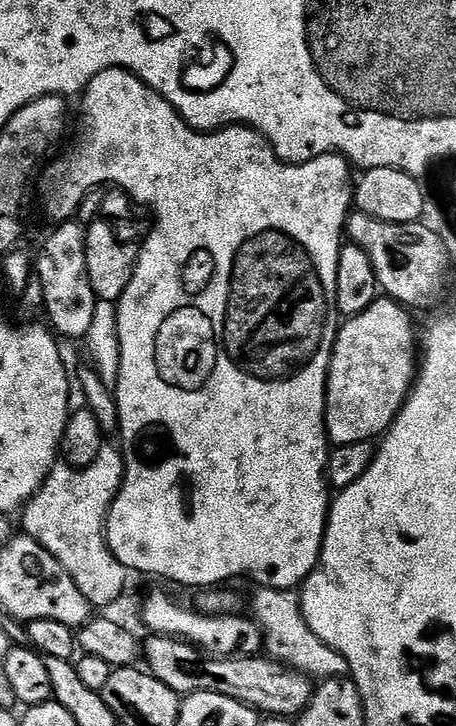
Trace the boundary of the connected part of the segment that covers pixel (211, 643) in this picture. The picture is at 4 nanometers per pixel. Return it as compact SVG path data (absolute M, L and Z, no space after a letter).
M152 592L144 600L144 624L149 633L158 636L172 636L184 640L209 656L231 658L233 656L254 656L261 651L262 637L259 627L247 615L208 616L195 607L179 604L168 592Z

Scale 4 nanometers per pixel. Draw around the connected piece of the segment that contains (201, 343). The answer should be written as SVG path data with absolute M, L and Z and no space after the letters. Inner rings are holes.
M124 68L102 70L102 74L95 76L89 82L88 87L84 89L80 102L80 120L84 123L84 129L77 134L76 145L69 150L68 157L65 160L53 159L43 169L42 175L39 177L39 180L41 179L40 192L44 195L44 212L52 219L51 223L58 225L71 221L75 217L77 210L80 209L80 203L84 195L93 190L103 189L105 186L111 186L113 189L125 192L129 200L135 202L137 205L145 204L156 215L156 221L152 224L152 233L145 238L144 248L142 244L136 257L136 269L130 278L130 286L126 286L122 298L116 304L116 321L118 322L118 338L120 339L120 373L118 374L118 382L114 389L114 395L116 405L118 406L118 414L120 415L118 439L121 440L119 443L122 445L124 454L124 485L120 488L120 493L116 496L116 501L113 502L112 509L108 512L106 535L110 550L114 554L114 558L118 558L118 562L122 562L122 566L128 568L129 573L136 574L136 572L145 572L148 576L161 576L162 579L169 580L172 584L181 584L184 588L212 590L217 586L227 585L224 584L227 580L236 580L239 576L245 576L246 579L253 580L253 585L261 588L299 589L304 581L307 580L308 575L315 570L317 564L320 562L320 551L324 545L324 528L328 525L328 510L330 507L330 495L328 496L328 492L330 493L330 485L327 475L330 441L328 431L324 425L324 407L326 406L326 390L328 389L328 367L332 361L332 347L336 345L336 334L338 331L336 287L338 286L339 254L342 241L346 236L348 217L354 208L353 169L343 156L335 154L319 156L305 164L287 163L277 156L271 144L256 129L247 126L233 126L214 132L198 132L195 128L191 128L176 113L174 106L170 106L170 102L166 102L166 98L159 96L154 89L143 84L134 73L127 72Z

